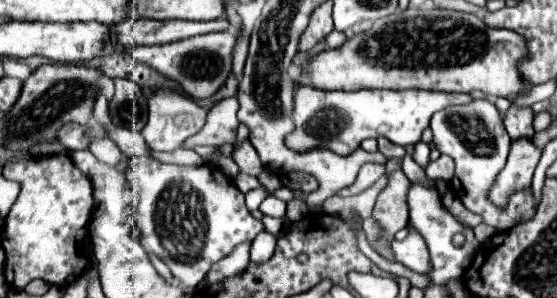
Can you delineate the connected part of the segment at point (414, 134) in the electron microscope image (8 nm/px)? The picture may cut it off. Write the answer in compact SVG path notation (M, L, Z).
M298 86L294 96L296 130L286 138L294 150L326 148L336 154L354 152L362 140L384 136L394 144L408 146L420 140L432 114L454 104L470 102L470 94L436 92L436 90L356 90L356 92L326 92L310 86Z

